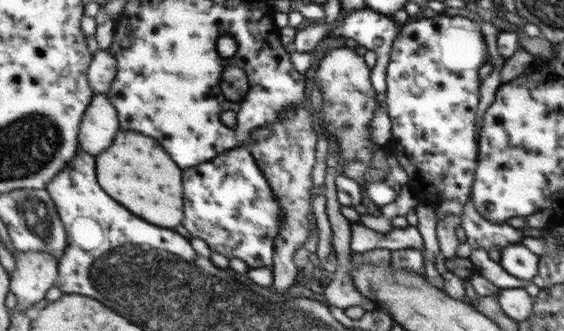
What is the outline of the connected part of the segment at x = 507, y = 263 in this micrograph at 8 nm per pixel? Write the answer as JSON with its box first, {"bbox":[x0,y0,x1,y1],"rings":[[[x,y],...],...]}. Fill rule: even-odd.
{"bbox":[499,243,538,281],"rings":[[[519,243],[500,250],[499,265],[512,277],[530,281],[537,274],[538,256]]]}

